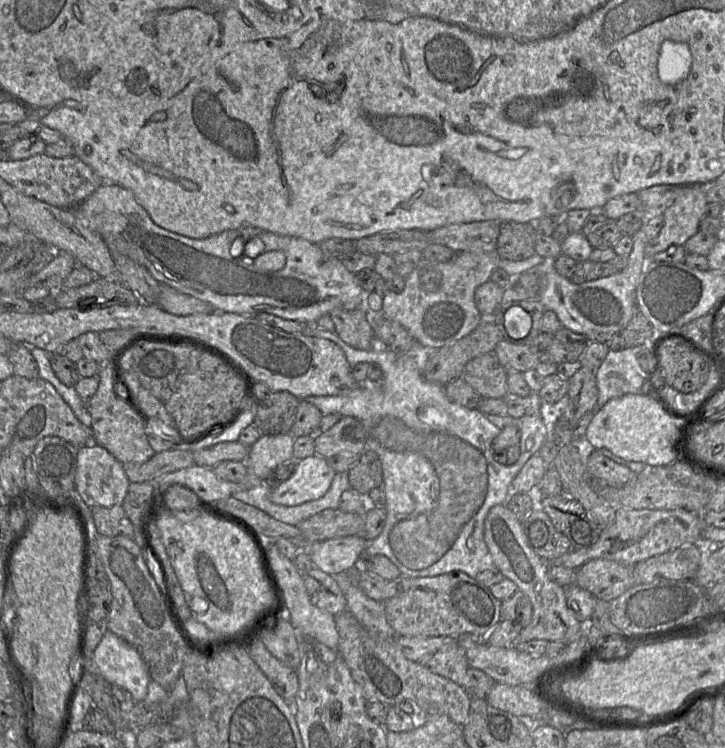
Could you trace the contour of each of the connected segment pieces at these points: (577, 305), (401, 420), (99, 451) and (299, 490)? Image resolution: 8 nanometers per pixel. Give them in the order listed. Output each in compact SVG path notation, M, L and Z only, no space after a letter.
M643 227L632 238L633 248L628 256L627 266L611 276L575 284L558 274L551 262L548 262L544 287L538 299L546 309L555 312L562 327L595 341L599 334L616 333L629 323L637 311L635 291L647 261L645 247L648 242Z
M315 324L307 326L308 335L330 340L338 345L351 368L365 362L378 364L383 372L381 380L359 383L345 395L309 396L304 401L317 407L323 416L339 414L342 417L358 419L365 431L365 450L376 452L381 461L381 487L386 497L384 528L379 536L367 541L361 562L358 561L349 570L332 577L346 598L346 610L351 612L370 634L382 639L396 638L397 634L386 620L384 602L368 597L358 586L365 557L384 555L398 568L401 577L409 578L433 577L455 571L476 578L482 571L496 567L484 541L485 518L493 506L506 503L510 496L510 484L523 465L518 465L518 462L502 465L494 460L492 440L501 429L478 409L465 408L451 401L445 394L444 385L425 380L421 371L422 359L404 356L378 346L360 350L348 345L333 332L320 329Z
M94 441L78 449L74 483L78 494L87 506L112 507L122 505L130 481L125 474L123 464Z
M318 455L297 461L292 475L276 488L272 488L270 500L274 504L296 506L316 500L330 488L336 472L327 460Z

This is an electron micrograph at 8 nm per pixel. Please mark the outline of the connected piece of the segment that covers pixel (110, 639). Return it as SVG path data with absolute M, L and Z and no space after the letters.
M108 630L95 648L93 660L108 684L127 690L136 703L145 700L150 677L133 646Z

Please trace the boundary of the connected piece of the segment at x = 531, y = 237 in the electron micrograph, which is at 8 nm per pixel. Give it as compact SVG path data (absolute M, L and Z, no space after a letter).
M502 222L496 244L501 260L522 261L535 254L535 223Z

